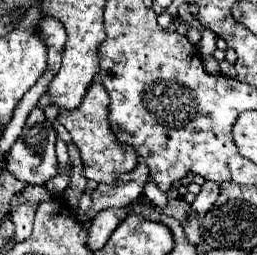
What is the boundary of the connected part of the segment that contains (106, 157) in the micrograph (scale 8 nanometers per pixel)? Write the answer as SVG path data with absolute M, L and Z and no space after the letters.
M94 81L80 107L76 107L74 111L60 111L58 121L70 131L72 141L78 145L80 149L80 157L84 163L84 177L96 183L114 183L122 173L128 173L136 167L136 151L130 145L118 143L118 139L114 139L114 133L110 131L110 123L108 123L108 91L104 89L104 85L100 81Z

